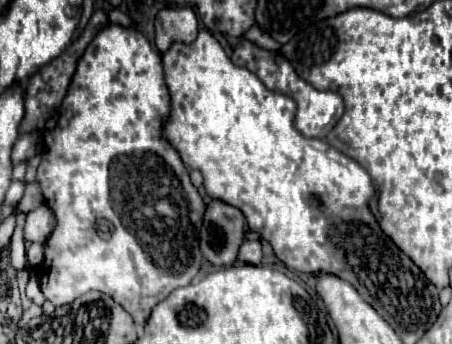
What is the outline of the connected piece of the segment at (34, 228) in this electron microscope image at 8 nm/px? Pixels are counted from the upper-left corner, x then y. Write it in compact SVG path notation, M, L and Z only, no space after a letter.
M39 205L37 209L27 213L25 241L45 243L53 231L53 225L55 225L55 217L53 217L51 209L47 209L47 205Z

